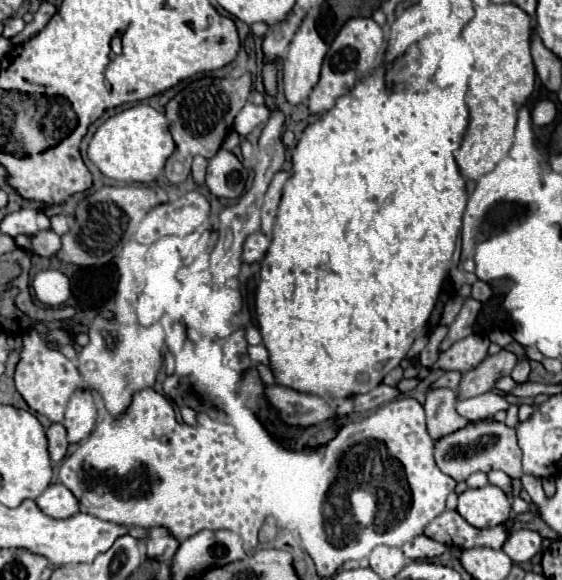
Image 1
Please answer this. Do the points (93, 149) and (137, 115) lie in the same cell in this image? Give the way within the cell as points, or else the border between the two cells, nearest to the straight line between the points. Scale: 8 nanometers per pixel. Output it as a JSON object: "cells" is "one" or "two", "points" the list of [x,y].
{"cells":"one","points":[[109,149],[116,128],[129,116]]}

